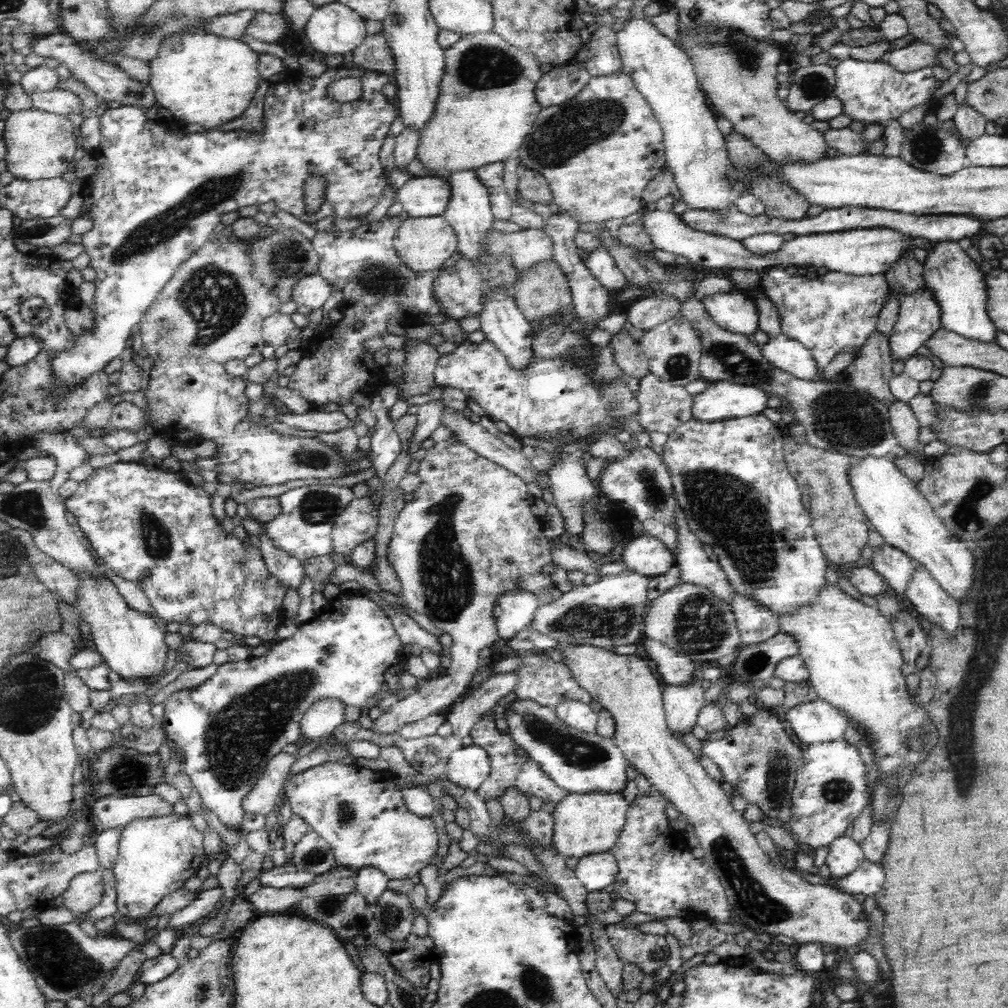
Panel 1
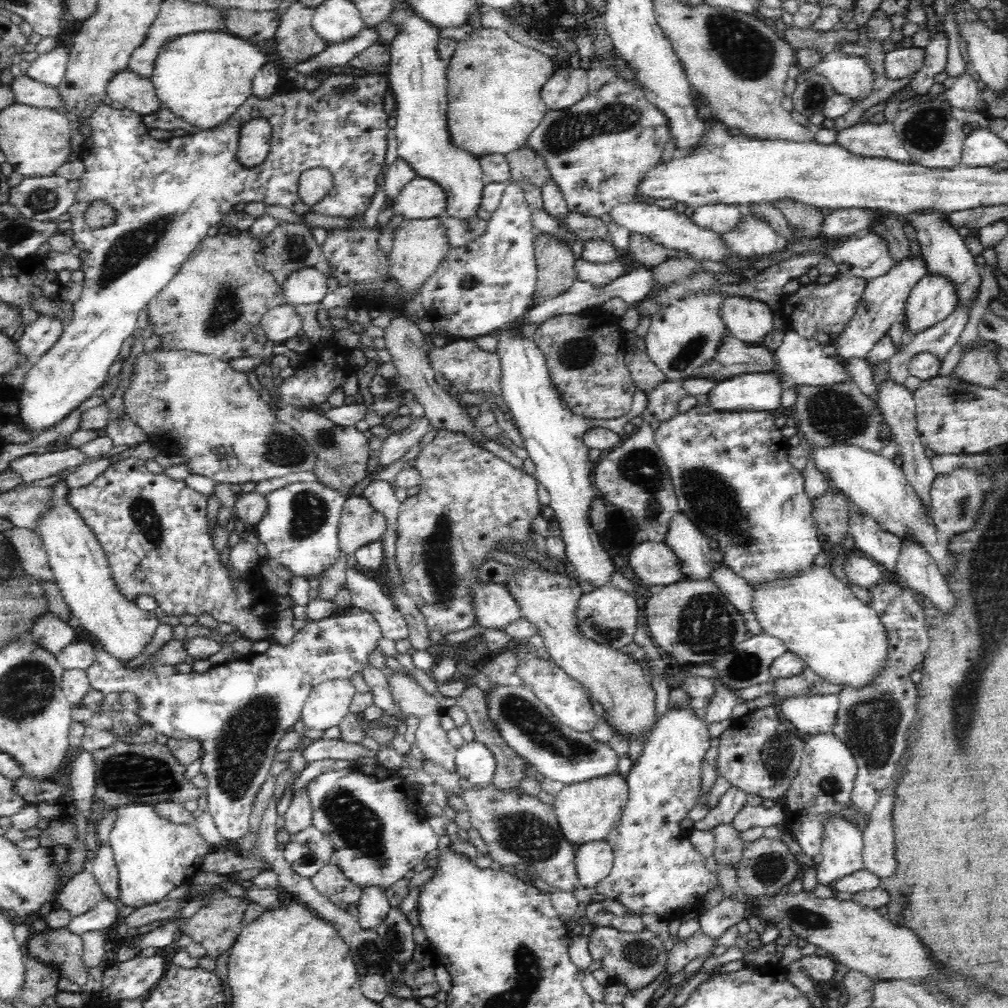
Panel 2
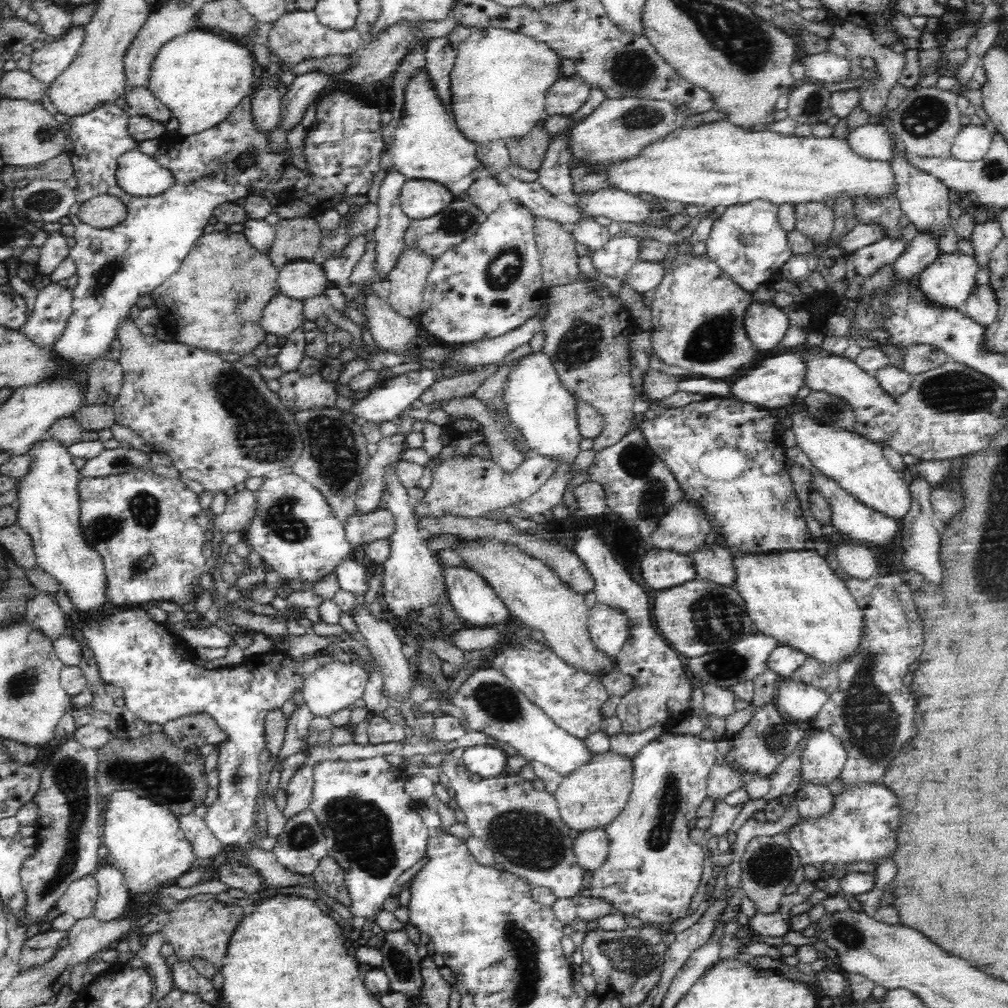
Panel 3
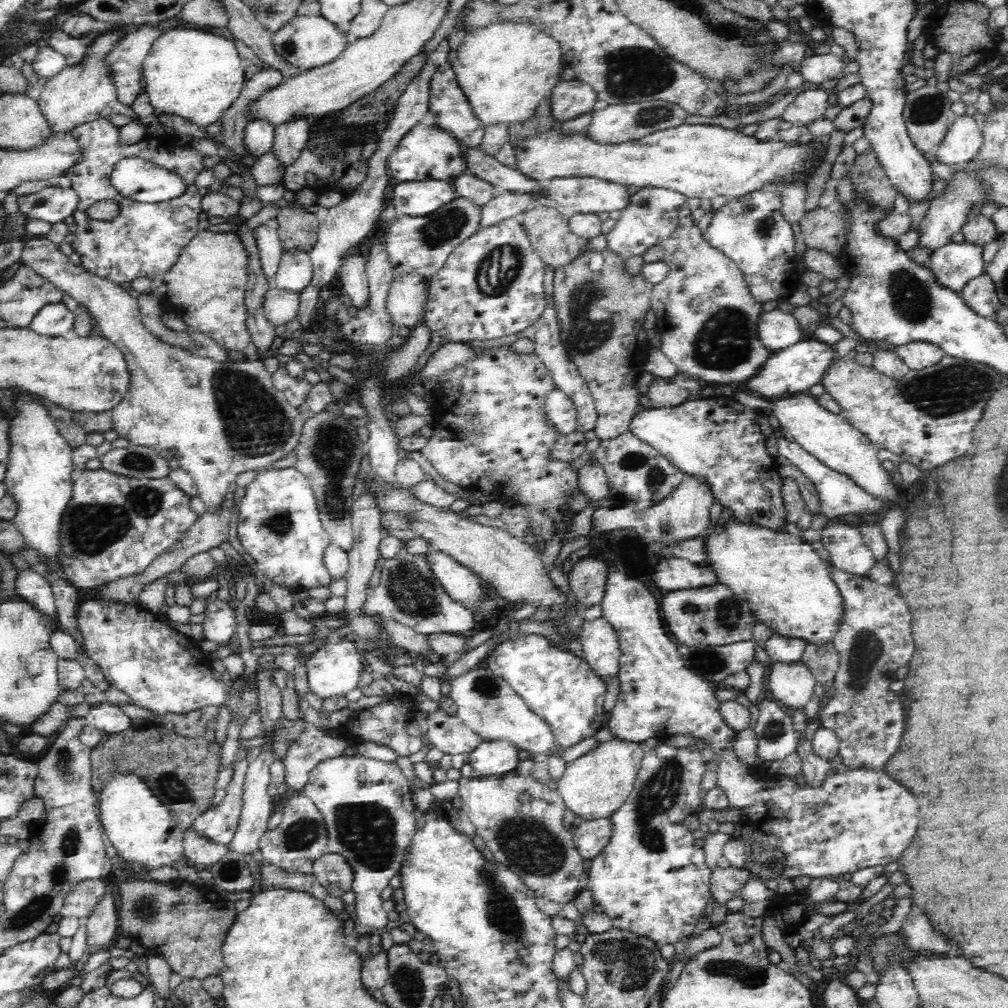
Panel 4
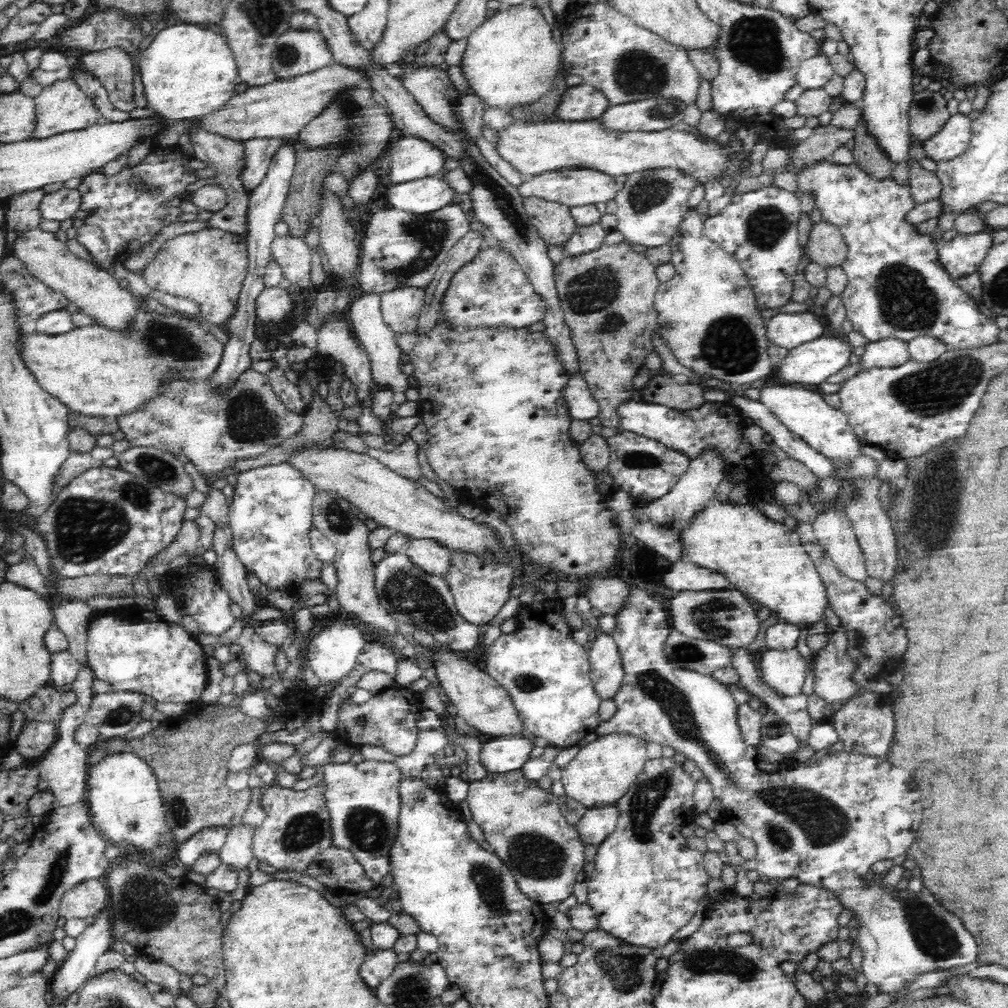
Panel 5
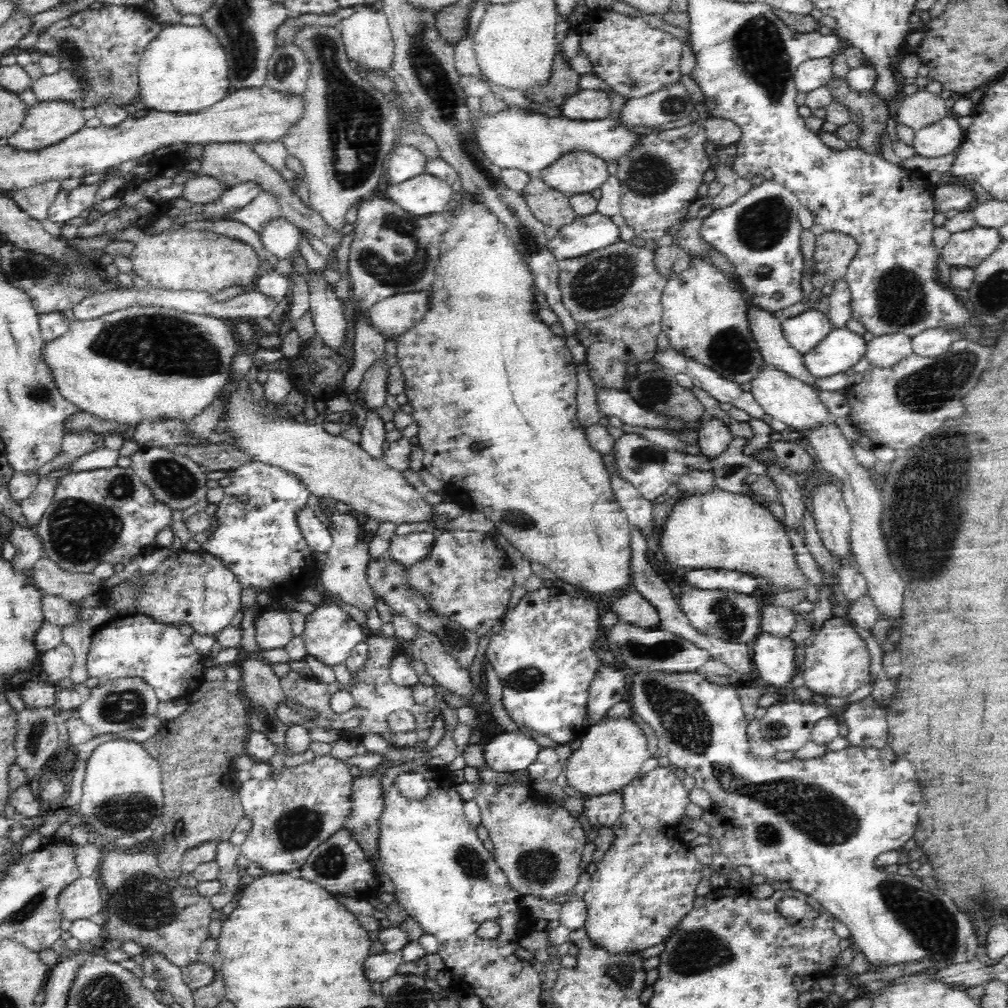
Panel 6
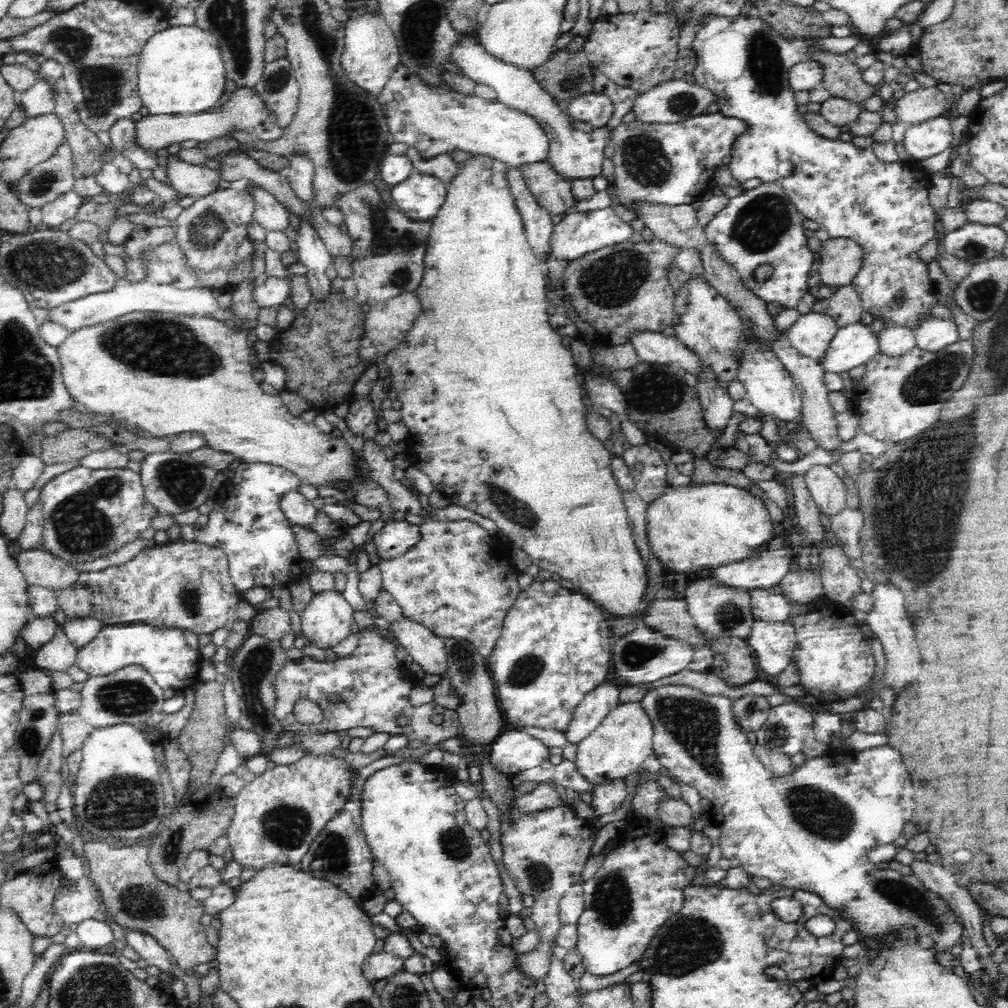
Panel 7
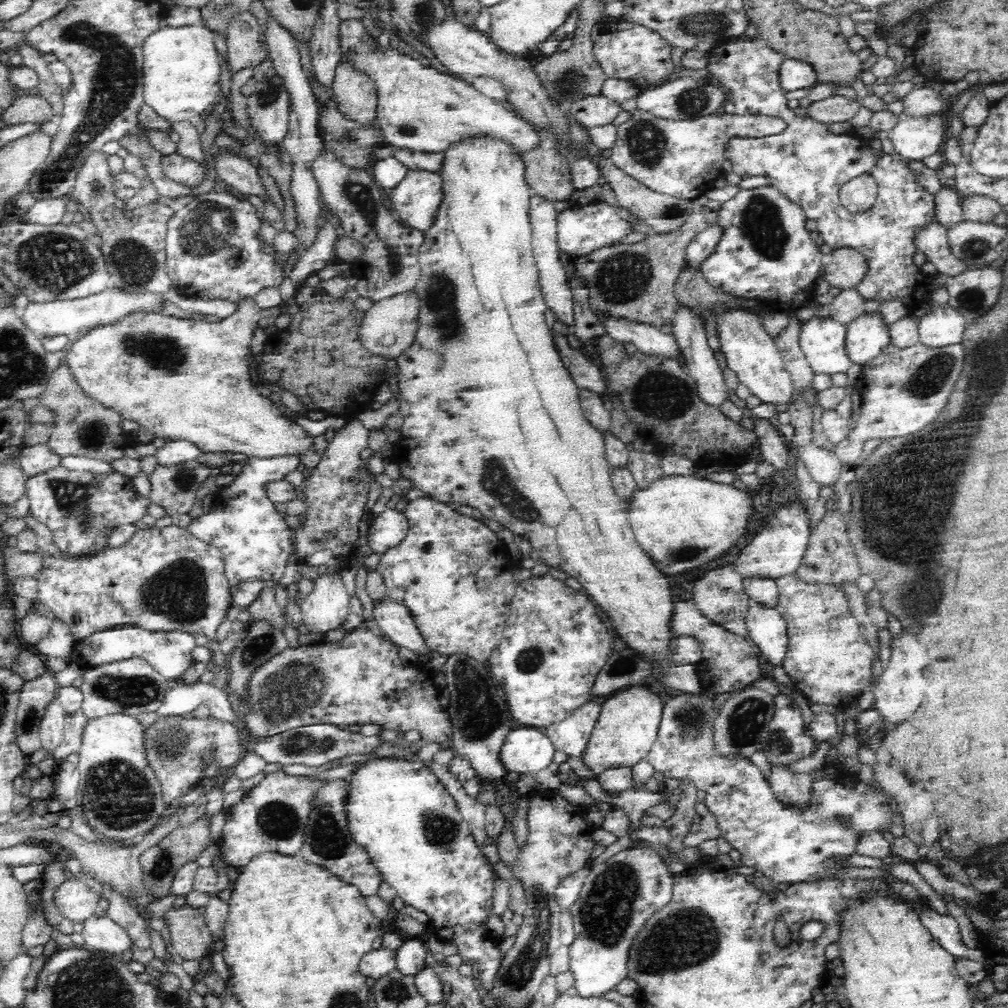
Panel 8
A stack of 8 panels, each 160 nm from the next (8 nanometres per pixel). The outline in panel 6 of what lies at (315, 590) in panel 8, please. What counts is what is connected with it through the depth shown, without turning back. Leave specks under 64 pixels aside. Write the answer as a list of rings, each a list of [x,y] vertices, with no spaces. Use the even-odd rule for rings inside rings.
[[[319,604],[316,610],[305,618],[306,628],[301,636],[305,640],[307,655],[314,656],[324,665],[334,667],[345,664],[348,652],[357,642],[364,640],[364,630],[351,616],[346,614],[338,604]]]

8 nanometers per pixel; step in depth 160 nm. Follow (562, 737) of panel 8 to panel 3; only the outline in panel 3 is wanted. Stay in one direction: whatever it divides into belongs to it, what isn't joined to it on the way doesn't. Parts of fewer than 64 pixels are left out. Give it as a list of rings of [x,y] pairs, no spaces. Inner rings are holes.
[[[597,602],[590,609],[587,626],[594,649],[602,653],[610,663],[617,663],[628,633],[626,619],[617,611]]]

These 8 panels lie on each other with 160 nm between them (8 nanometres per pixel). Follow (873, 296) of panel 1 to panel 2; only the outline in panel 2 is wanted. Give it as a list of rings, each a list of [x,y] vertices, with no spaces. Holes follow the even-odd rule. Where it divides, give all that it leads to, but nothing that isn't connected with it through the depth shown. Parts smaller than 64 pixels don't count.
[[[837,273],[828,283],[813,282],[811,286],[801,286],[800,290],[785,302],[786,310],[792,320],[791,330],[808,340],[821,344],[835,344],[847,320],[854,314],[868,280],[859,279],[845,273]]]

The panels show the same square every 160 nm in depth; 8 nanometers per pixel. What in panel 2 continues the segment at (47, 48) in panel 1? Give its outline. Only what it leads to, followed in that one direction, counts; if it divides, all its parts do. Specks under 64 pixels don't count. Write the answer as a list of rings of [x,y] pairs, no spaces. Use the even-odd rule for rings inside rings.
[[[126,68],[108,84],[108,97],[142,117],[155,114],[163,108],[151,80],[140,78]]]

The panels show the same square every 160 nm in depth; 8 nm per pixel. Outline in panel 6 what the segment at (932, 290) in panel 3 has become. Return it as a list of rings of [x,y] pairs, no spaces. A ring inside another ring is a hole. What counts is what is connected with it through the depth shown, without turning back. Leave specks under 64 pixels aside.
[[[976,225],[951,233],[940,256],[950,266],[970,266],[974,269],[996,252],[1002,242],[998,229]]]

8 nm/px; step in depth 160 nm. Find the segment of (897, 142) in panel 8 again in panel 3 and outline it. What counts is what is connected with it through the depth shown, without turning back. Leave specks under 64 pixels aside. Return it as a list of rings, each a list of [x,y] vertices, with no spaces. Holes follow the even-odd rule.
[[[966,124],[954,136],[950,155],[955,160],[976,161],[982,159],[992,144],[992,127]]]

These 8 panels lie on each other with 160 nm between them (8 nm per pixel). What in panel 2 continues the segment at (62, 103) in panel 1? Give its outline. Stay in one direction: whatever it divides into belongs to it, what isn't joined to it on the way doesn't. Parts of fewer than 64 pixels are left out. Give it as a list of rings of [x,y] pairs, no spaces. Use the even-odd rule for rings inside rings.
[[[27,74],[13,78],[10,82],[13,99],[17,104],[26,104],[34,108],[57,110],[62,106],[56,87],[30,78]]]

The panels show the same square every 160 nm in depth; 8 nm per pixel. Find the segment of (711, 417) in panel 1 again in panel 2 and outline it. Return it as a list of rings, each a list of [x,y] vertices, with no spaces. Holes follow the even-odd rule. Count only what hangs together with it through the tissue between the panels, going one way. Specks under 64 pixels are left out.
[[[772,371],[744,373],[718,381],[717,386],[703,400],[724,411],[776,410],[782,406],[782,383],[782,379],[778,379],[778,375]]]

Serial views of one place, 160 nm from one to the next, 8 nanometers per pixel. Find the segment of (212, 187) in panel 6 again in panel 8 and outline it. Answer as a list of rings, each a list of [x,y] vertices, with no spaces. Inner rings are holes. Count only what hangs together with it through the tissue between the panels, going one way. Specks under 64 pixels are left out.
[[[177,153],[162,155],[160,169],[171,182],[191,188],[201,184],[205,177],[205,169],[201,164]]]

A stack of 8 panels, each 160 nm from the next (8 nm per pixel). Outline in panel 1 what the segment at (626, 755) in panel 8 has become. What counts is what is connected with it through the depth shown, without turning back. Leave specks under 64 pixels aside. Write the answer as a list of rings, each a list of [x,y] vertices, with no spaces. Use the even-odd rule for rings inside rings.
[[[622,791],[568,793],[556,803],[554,817],[554,848],[564,857],[576,857],[610,851],[625,823],[628,802]]]

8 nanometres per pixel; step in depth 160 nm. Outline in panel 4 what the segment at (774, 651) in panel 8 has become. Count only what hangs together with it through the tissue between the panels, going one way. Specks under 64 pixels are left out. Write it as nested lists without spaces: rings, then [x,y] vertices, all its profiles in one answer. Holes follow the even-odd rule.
[[[801,661],[772,662],[766,680],[768,696],[791,708],[804,708],[816,686],[813,672]]]

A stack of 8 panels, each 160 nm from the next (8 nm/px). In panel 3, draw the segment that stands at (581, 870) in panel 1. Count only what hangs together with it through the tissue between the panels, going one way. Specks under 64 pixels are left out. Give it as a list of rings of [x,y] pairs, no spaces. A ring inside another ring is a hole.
[[[605,827],[589,828],[578,831],[573,840],[578,865],[586,872],[594,872],[607,857],[610,839]]]

